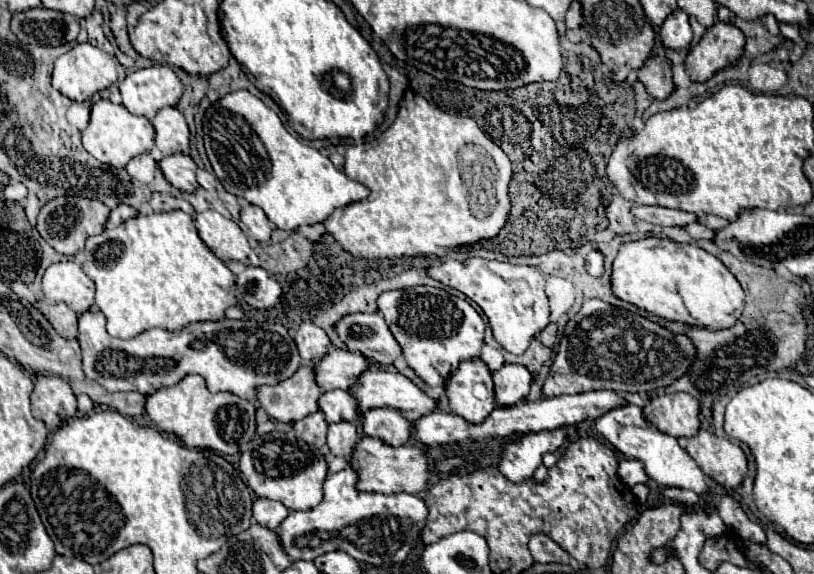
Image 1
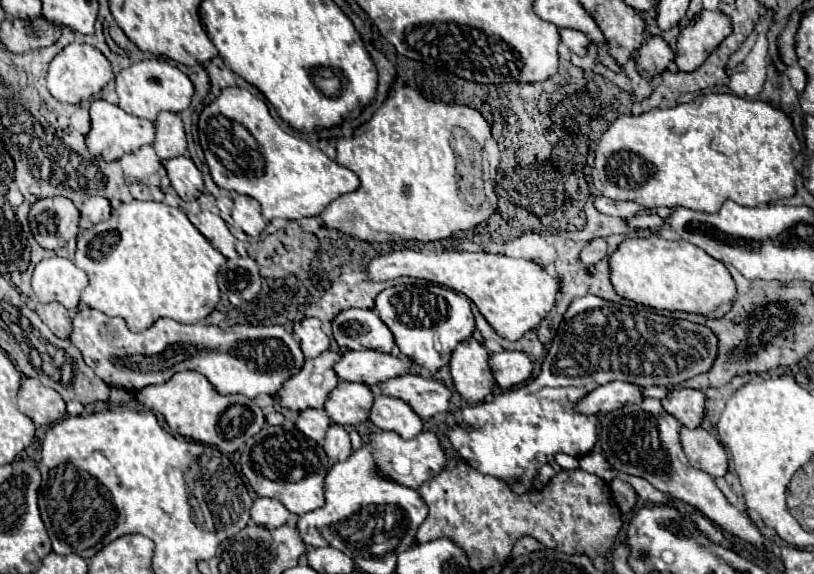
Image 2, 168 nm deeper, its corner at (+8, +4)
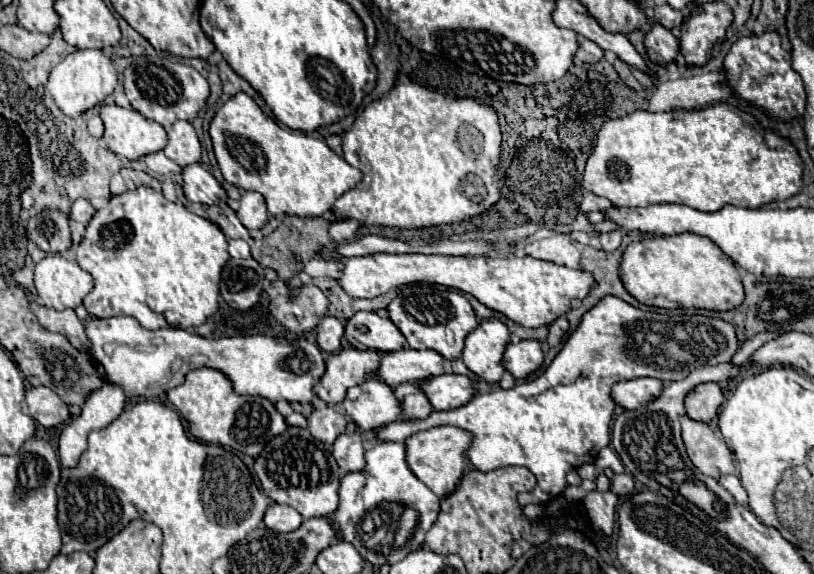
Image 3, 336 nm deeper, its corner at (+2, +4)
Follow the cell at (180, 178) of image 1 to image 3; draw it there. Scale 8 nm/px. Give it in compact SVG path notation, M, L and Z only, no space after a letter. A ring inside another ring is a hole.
M192 164L182 170L184 178L184 194L190 202L200 202L200 204L224 204L228 200L226 190L222 184L202 166L202 164Z

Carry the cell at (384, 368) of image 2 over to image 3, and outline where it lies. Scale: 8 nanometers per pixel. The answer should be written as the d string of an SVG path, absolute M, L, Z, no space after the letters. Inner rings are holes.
M402 348L398 352L388 352L378 368L378 378L392 388L402 382L420 384L440 374L444 374L444 358L436 350Z

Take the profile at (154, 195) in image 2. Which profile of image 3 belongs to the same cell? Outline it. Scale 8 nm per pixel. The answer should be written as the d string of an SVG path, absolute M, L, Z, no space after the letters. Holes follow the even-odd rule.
M123 168L120 173L129 190L133 190L141 185L152 188L161 188L159 181L145 172Z

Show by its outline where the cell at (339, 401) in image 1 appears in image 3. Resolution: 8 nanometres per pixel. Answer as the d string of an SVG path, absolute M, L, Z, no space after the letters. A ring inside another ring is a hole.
M368 380L348 390L342 406L362 430L376 430L388 422L396 422L402 414L394 390L380 380Z

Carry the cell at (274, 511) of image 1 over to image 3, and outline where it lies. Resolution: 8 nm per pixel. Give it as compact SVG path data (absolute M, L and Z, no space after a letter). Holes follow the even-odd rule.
M272 504L264 516L264 524L274 532L292 532L302 524L302 516L286 504Z

